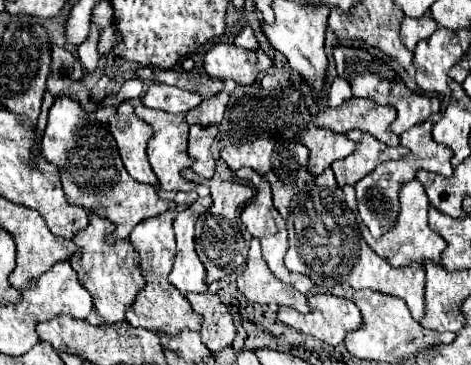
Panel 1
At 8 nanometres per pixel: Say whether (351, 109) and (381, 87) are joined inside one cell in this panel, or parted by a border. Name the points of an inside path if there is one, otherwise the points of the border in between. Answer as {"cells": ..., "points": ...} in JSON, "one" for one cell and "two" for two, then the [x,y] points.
{"cells":"two","points":[[354,97],[371,99],[371,101],[374,101],[379,105],[393,106],[397,110],[397,120],[390,126],[390,130],[397,137],[399,137]]}

